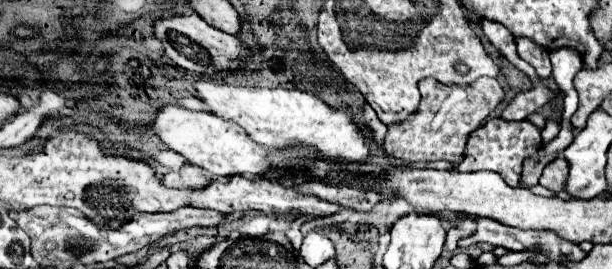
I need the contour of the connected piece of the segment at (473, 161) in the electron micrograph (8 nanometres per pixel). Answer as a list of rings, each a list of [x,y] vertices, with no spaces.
[[[495,117],[495,119],[489,119],[479,131],[475,131],[471,135],[467,151],[465,151],[465,161],[457,169],[459,171],[489,169],[489,171],[499,173],[509,187],[519,187],[523,163],[525,163],[525,159],[535,155],[539,151],[539,147],[541,147],[541,133],[527,119],[508,122],[501,117]]]

